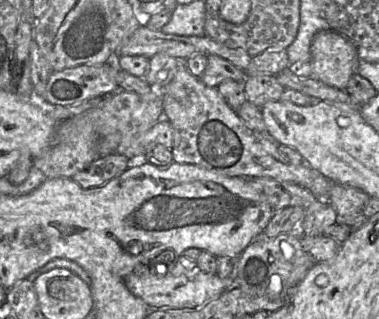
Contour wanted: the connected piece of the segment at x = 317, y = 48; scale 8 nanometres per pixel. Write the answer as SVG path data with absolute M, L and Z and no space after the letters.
M328 29L315 34L310 52L311 76L329 86L346 89L349 78L357 72L357 46L344 35Z

